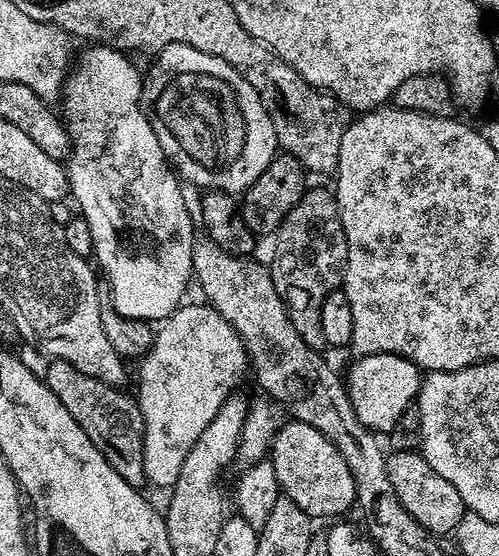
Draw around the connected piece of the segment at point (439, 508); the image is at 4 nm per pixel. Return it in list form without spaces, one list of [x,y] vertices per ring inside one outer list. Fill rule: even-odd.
[[[418,451],[387,454],[386,475],[393,492],[397,494],[399,502],[411,517],[427,531],[436,536],[444,536],[450,532],[458,531],[459,522],[463,519],[465,507],[461,500],[461,492],[445,480],[445,476],[437,475],[428,462]]]

